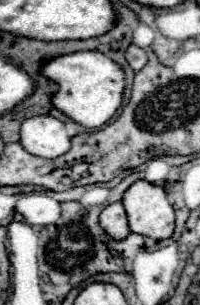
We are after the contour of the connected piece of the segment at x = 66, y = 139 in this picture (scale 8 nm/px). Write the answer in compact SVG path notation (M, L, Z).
M32 116L22 122L20 144L34 156L58 158L70 150L70 136L66 126L54 116Z

